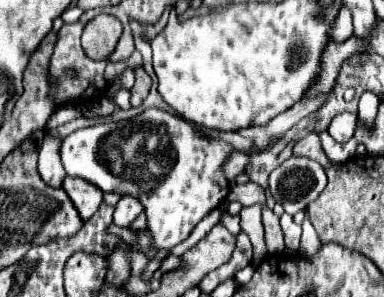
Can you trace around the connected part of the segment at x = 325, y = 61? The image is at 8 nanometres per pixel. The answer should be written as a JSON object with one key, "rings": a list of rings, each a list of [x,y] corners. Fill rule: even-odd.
{"rings":[[[350,36],[342,44],[330,40],[326,44],[326,48],[322,50],[322,76],[318,76],[318,80],[314,80],[314,88],[310,88],[310,92],[306,92],[306,96],[302,100],[308,100],[308,98],[314,98],[322,92],[332,90],[332,84],[338,76],[340,66],[344,64],[346,58],[356,54],[360,48],[362,48],[362,42],[358,40],[358,36]]]}

